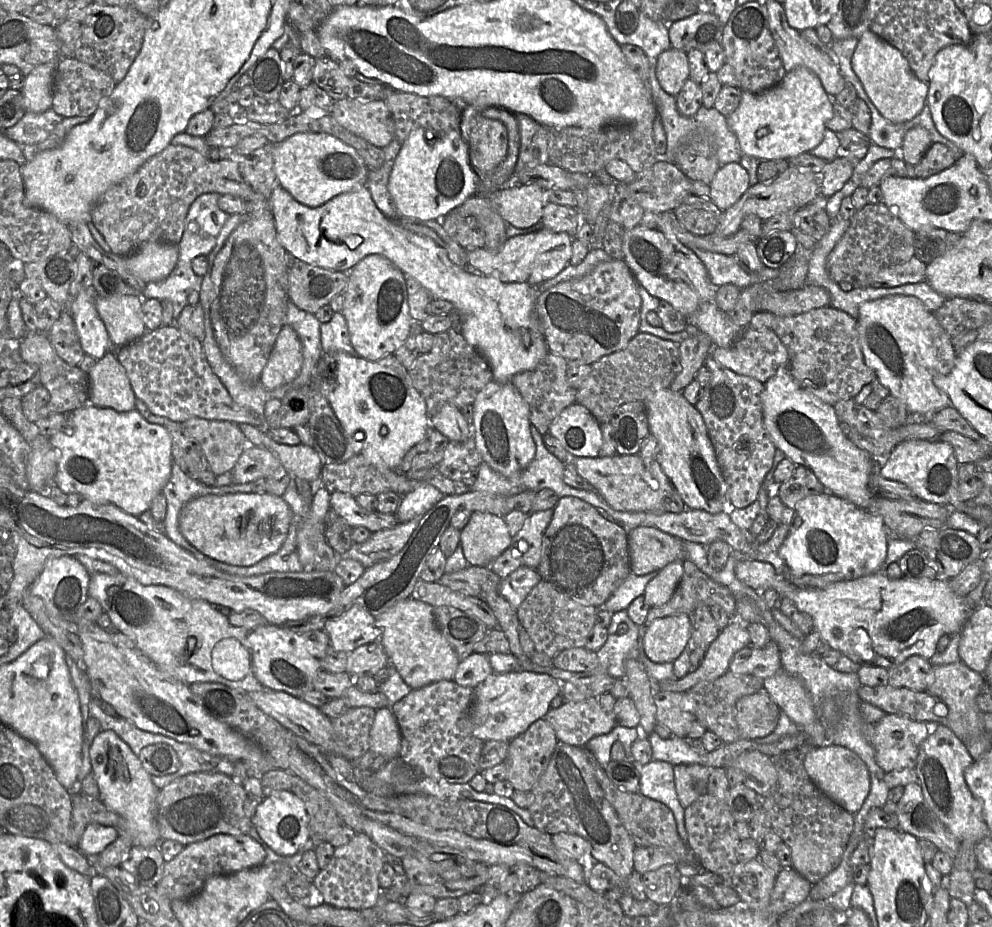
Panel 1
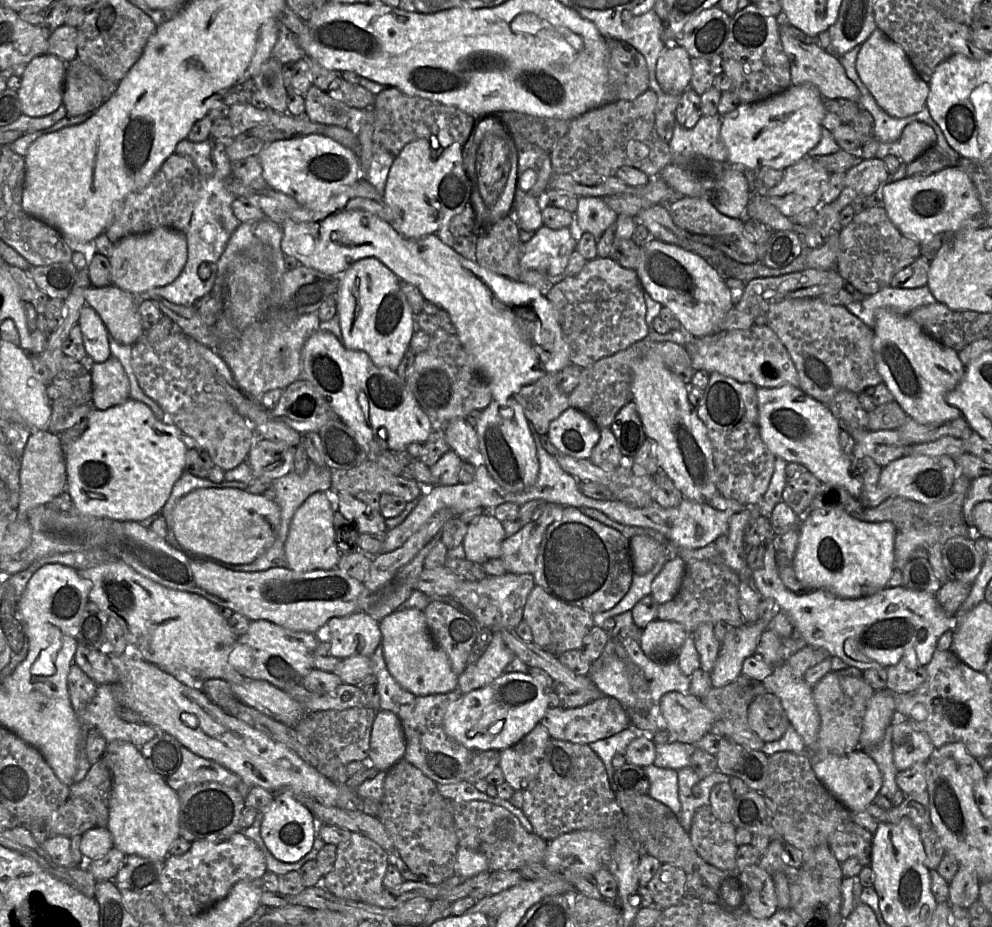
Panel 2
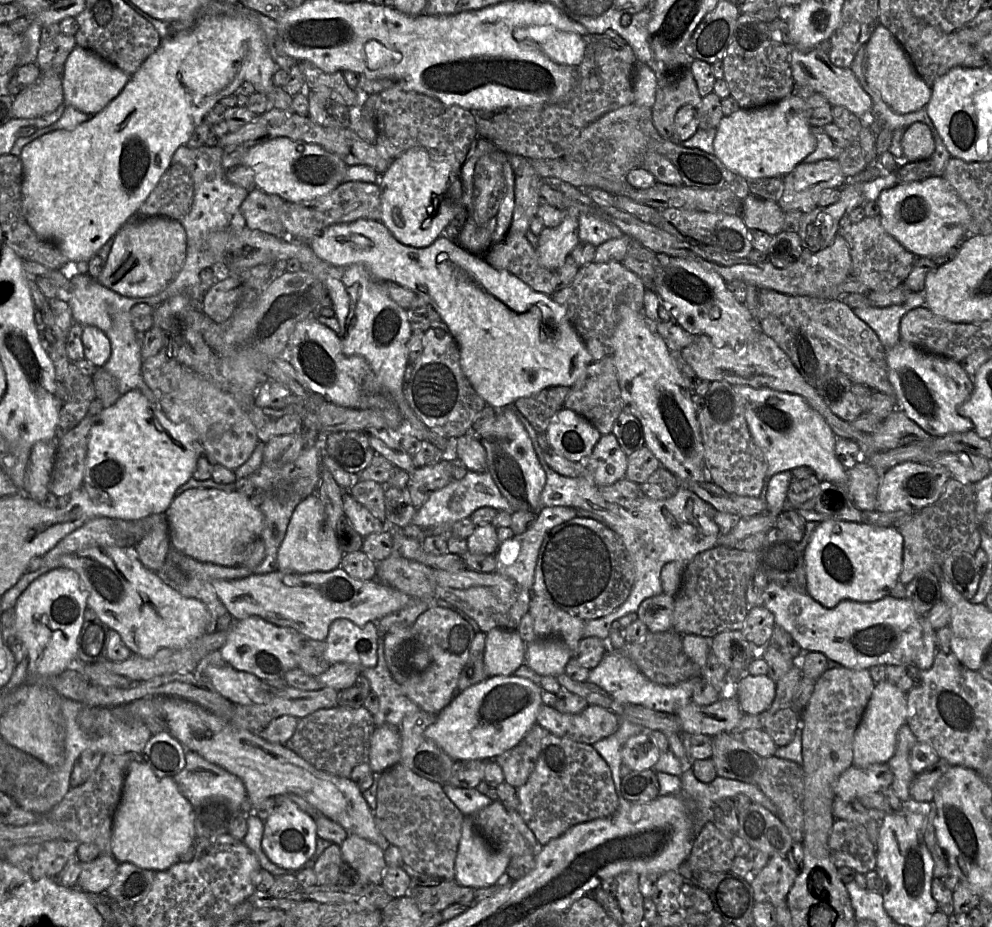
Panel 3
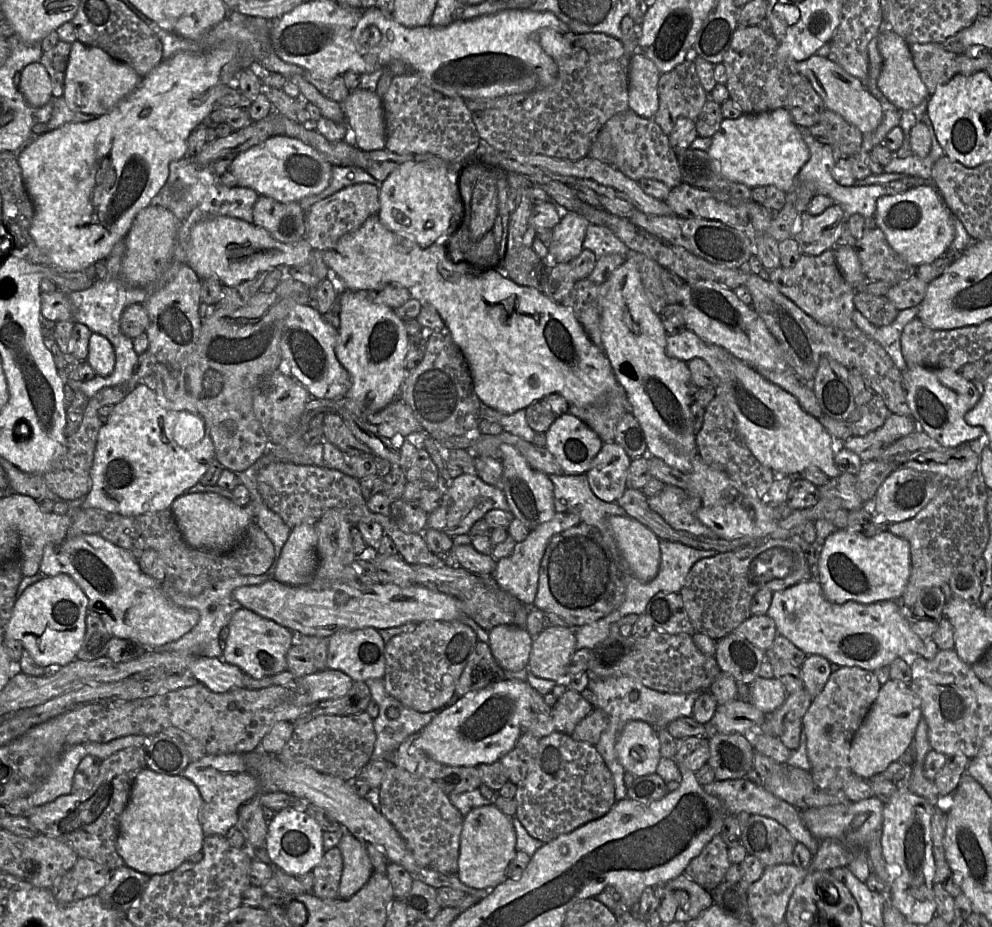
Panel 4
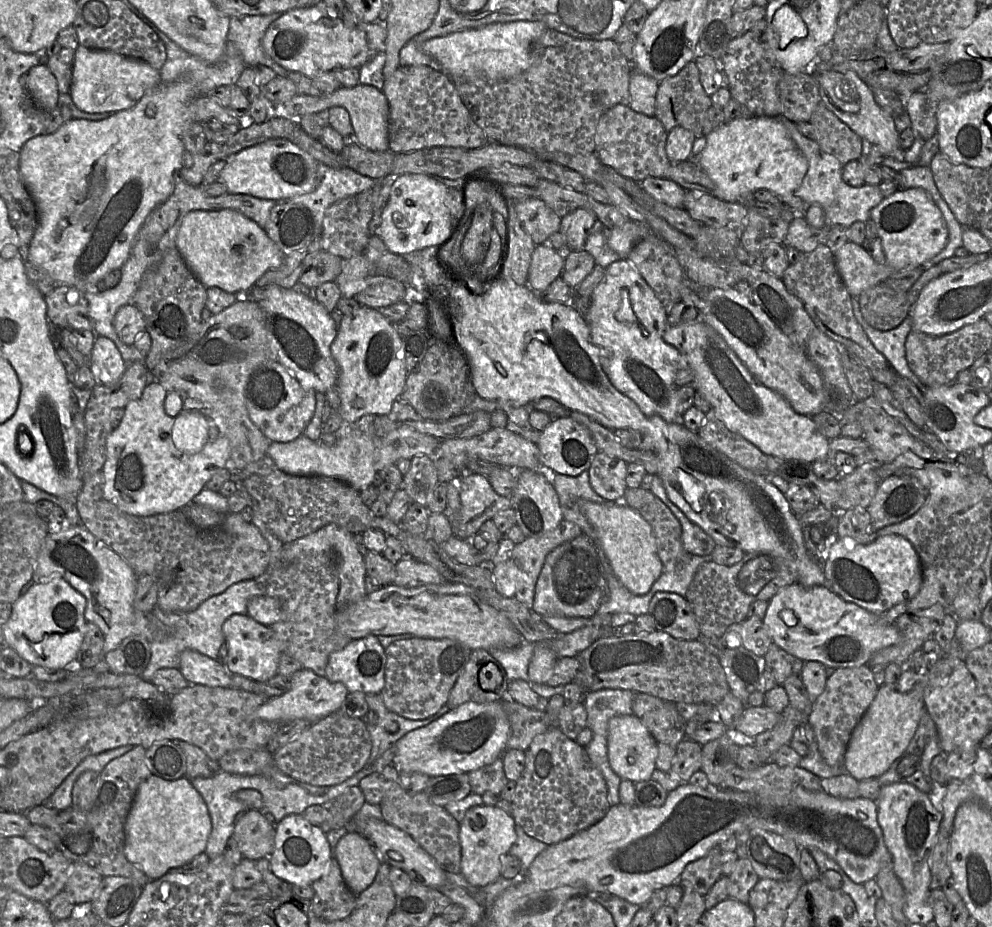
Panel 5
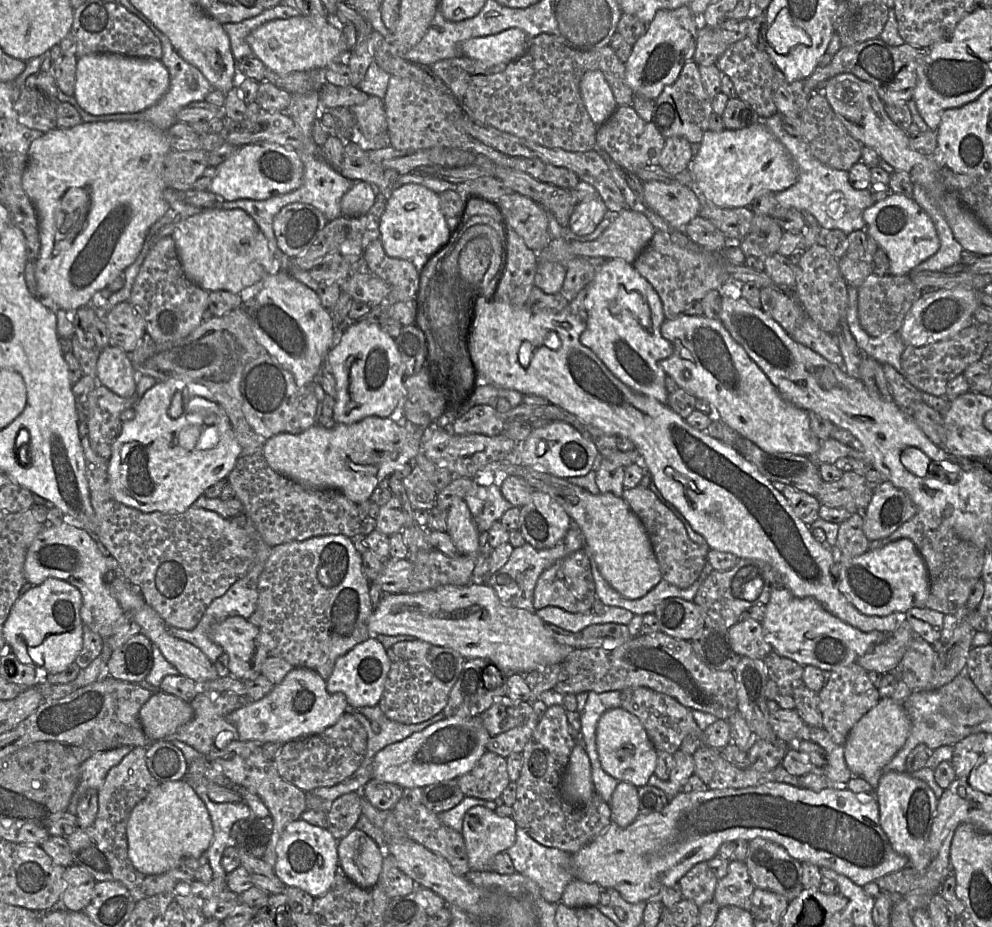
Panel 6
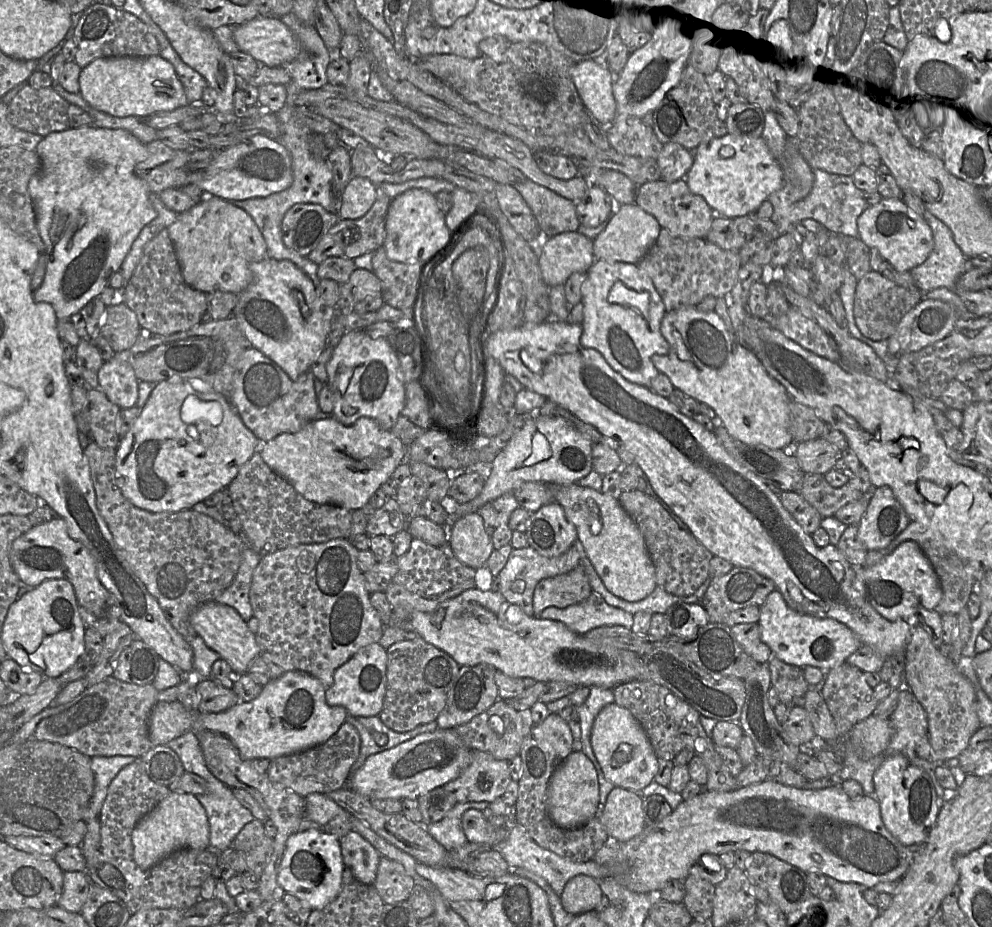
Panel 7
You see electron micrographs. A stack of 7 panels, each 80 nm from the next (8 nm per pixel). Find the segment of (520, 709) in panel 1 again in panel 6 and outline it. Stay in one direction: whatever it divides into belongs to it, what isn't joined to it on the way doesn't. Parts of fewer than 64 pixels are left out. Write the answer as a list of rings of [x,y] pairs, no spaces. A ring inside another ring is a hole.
[[[480,716],[444,718],[408,738],[390,744],[373,760],[372,778],[400,788],[424,788],[445,780],[458,779],[475,766],[487,751],[488,733]]]

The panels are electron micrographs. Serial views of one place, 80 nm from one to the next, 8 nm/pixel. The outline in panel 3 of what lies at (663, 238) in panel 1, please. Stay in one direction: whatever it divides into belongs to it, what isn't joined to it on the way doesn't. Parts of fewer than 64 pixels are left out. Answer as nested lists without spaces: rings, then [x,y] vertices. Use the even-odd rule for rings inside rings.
[[[665,254],[656,255],[657,270],[653,289],[661,301],[675,312],[677,323],[694,336],[705,335],[712,339],[717,347],[724,345],[739,346],[753,339],[759,331],[758,321],[745,306],[739,303],[727,287],[727,282],[718,273],[705,269],[695,260],[672,257]]]

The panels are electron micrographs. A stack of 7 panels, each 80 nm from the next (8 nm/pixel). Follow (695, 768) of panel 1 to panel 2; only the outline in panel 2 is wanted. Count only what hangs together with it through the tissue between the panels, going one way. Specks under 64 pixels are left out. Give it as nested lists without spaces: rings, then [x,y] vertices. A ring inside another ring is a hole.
[[[689,767],[677,771],[678,798],[681,804],[681,814],[678,821],[683,830],[689,834],[695,812],[702,806],[710,804],[711,789],[719,783],[728,783],[730,776],[715,771],[701,778]]]

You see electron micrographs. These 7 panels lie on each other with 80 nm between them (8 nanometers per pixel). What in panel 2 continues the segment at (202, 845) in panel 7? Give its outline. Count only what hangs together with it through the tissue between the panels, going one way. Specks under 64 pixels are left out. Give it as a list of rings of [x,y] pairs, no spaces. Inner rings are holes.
[[[107,743],[102,759],[106,761],[112,777],[107,828],[113,846],[125,855],[135,854],[165,861],[170,845],[180,837],[178,793],[166,783],[164,777],[149,768],[141,752],[131,743]]]

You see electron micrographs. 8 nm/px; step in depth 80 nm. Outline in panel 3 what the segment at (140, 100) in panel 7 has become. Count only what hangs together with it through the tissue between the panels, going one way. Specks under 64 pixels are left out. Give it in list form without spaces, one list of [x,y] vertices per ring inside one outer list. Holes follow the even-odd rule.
[[[76,45],[65,62],[61,78],[65,104],[92,116],[120,94],[130,75],[94,52]]]

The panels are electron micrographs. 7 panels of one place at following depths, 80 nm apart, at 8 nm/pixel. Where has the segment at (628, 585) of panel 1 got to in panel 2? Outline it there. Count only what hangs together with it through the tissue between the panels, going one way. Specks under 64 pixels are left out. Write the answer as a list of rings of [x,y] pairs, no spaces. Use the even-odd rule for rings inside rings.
[[[660,561],[650,572],[644,575],[633,574],[631,586],[623,599],[612,609],[593,615],[594,626],[603,628],[604,622],[608,618],[614,618],[619,614],[631,611],[641,598],[650,595],[652,582],[666,562]]]

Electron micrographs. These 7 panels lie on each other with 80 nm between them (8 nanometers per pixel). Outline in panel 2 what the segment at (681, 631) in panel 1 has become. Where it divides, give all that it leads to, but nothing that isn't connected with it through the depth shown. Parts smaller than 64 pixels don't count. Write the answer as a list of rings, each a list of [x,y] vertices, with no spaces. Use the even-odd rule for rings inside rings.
[[[654,620],[640,629],[640,645],[645,655],[658,663],[676,658],[688,631],[674,621]]]

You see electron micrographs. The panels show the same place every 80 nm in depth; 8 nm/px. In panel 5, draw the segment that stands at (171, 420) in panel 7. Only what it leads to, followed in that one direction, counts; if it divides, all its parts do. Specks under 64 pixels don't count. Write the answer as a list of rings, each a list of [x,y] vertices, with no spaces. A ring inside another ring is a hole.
[[[155,379],[154,383],[147,384],[142,395],[138,399],[131,401],[124,408],[125,413],[121,422],[114,428],[107,439],[107,457],[102,468],[104,476],[104,497],[122,511],[134,516],[145,517],[174,511],[184,511],[189,504],[193,503],[194,497],[205,488],[206,484],[215,472],[227,466],[230,457],[230,442],[228,438],[219,432],[215,423],[212,422],[205,413],[199,414],[196,412],[182,410],[177,417],[169,416],[165,410],[166,396],[167,391],[157,379]]]

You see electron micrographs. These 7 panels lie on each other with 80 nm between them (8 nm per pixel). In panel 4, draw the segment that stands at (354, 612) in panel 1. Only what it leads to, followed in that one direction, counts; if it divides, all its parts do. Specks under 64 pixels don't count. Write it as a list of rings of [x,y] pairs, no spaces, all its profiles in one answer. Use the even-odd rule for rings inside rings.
[[[374,628],[338,631],[329,637],[326,665],[328,669],[345,673],[354,682],[384,678],[386,671],[385,643],[378,630]]]

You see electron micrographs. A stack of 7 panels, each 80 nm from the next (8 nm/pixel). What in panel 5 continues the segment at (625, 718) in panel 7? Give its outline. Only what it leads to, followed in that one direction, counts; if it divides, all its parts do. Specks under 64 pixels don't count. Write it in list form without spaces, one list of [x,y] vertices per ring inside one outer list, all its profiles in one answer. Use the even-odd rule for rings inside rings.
[[[632,714],[612,717],[608,722],[607,741],[609,764],[621,779],[634,783],[651,779],[656,769],[658,743],[637,716]]]

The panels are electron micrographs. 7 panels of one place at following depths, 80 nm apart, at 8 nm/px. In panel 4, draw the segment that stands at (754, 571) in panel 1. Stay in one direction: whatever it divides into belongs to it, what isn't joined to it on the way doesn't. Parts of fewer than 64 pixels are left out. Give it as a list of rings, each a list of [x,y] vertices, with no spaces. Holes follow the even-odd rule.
[[[815,578],[774,591],[766,615],[773,619],[777,634],[787,638],[806,655],[822,656],[841,667],[858,667],[873,672],[889,666],[897,658],[934,659],[939,651],[935,641],[932,637],[921,639],[912,631],[898,602],[831,603]]]

